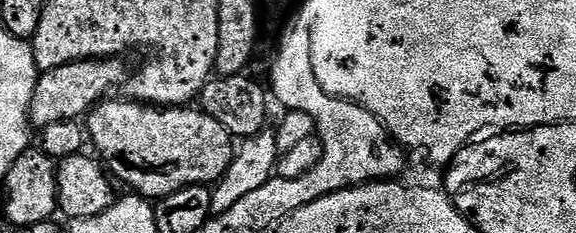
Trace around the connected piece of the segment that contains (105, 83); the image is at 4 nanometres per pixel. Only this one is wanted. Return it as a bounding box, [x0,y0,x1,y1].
[27,57,126,128]

